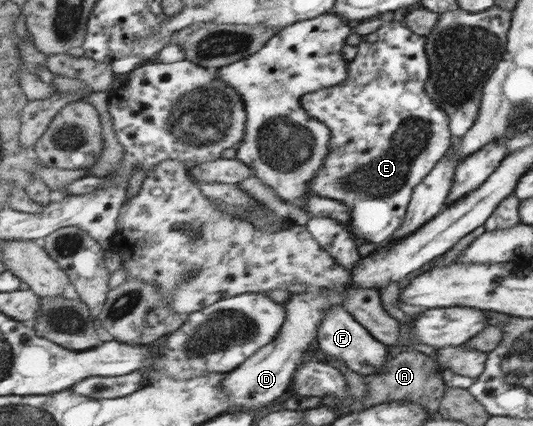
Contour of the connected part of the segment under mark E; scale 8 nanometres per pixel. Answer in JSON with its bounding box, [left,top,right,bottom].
[301,20,454,243]

